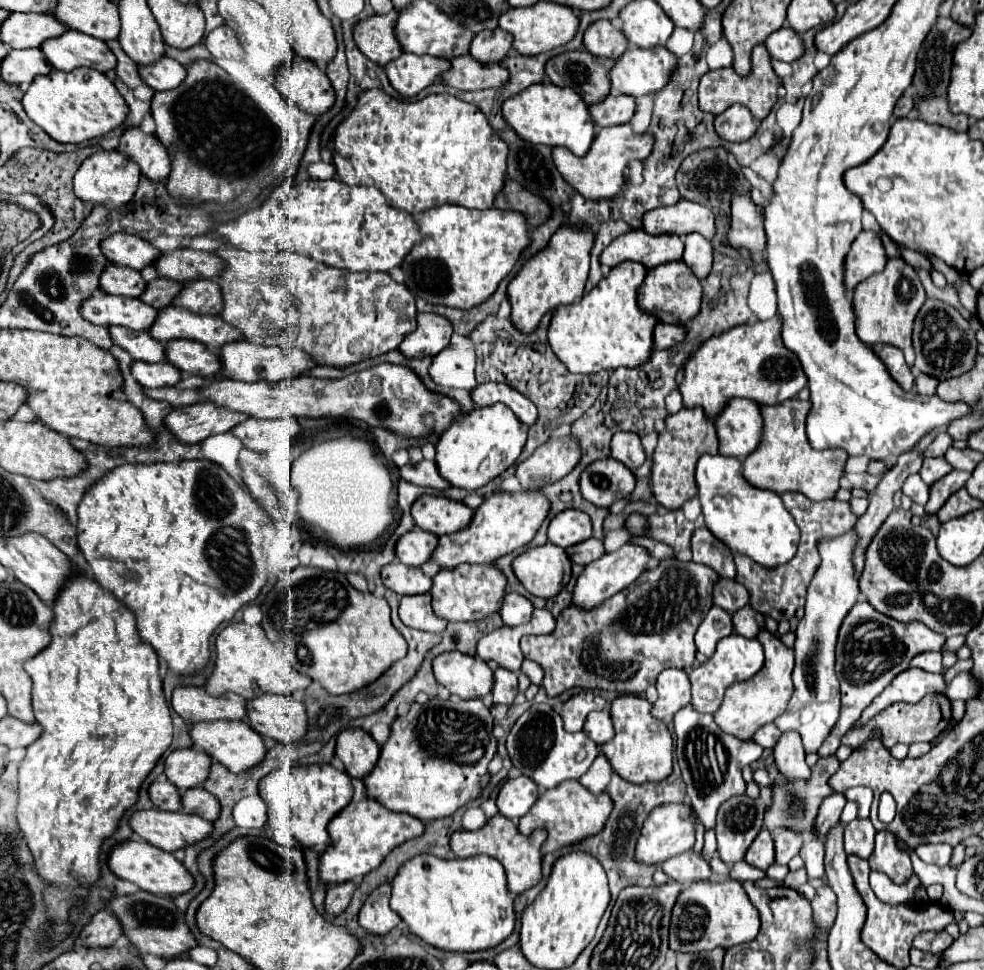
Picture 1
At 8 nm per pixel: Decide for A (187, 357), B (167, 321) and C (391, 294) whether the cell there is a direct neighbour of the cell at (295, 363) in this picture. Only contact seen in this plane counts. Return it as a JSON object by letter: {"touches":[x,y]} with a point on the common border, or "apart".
{"A":{"touches":[218,361]},"B":{"touches":[229,342]},"C":{"touches":[282,349]}}

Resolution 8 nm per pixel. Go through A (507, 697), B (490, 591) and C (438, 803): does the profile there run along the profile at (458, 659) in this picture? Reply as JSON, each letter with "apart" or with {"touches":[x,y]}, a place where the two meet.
{"A":{"touches":[493,682]},"B":"apart","C":{"touches":[465,698]}}

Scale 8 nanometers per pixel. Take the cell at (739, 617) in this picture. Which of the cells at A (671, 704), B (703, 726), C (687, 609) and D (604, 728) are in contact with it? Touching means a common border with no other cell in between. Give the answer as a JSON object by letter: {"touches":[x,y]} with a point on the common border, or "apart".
{"A":"apart","B":"apart","C":"apart","D":"apart"}

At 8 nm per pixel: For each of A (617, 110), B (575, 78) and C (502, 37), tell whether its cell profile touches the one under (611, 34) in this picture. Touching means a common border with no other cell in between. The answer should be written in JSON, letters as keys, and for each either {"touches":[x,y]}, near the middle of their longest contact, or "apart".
{"A":"apart","B":{"touches":[595,55]},"C":"apart"}

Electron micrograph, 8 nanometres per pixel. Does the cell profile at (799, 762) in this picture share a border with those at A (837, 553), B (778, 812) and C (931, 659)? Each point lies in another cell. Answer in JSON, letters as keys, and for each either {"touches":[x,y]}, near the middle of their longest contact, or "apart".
{"A":{"touches":[800,737]},"B":{"touches":[803,781]},"C":"apart"}

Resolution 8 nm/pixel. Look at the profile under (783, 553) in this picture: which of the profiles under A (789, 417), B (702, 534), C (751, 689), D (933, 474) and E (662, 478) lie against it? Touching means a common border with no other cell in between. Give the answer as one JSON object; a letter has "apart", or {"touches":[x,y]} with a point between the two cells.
{"A":{"touches":[755,485]},"B":{"touches":[718,539]},"C":"apart","D":"apart","E":{"touches":[695,469]}}

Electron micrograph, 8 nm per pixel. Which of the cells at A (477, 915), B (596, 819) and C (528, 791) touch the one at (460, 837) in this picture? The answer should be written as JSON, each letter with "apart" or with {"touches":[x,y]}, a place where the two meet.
{"A":{"touches":[494,859]},"B":{"touches":[531,833]},"C":{"touches":[507,817]}}

